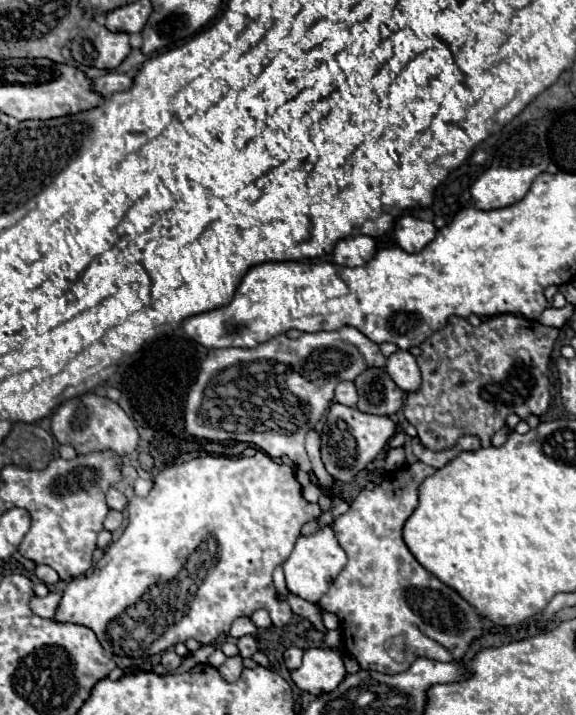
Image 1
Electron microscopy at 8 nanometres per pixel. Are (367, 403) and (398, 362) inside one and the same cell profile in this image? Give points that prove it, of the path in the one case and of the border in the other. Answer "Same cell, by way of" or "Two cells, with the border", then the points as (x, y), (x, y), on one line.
Two cells, with the border (386, 368), (387, 373), (393, 378), (397, 387), (406, 395)

